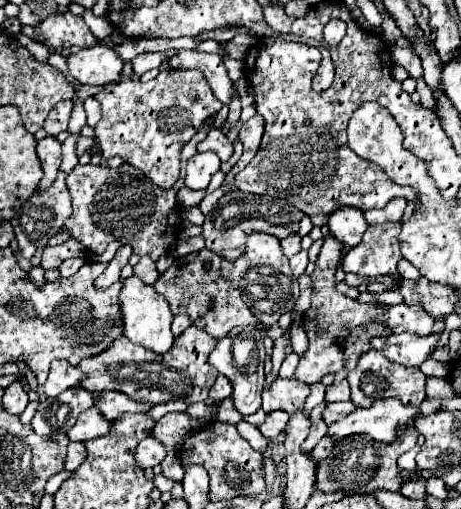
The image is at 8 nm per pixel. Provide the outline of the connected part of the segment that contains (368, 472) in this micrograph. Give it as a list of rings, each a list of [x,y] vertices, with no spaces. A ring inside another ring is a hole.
[[[355,435],[345,443],[337,443],[333,447],[333,455],[321,461],[317,467],[317,483],[319,491],[345,491],[345,493],[371,493],[375,489],[399,491],[405,483],[401,479],[397,459],[417,445],[417,437],[399,437],[393,443],[377,443],[367,435]]]

